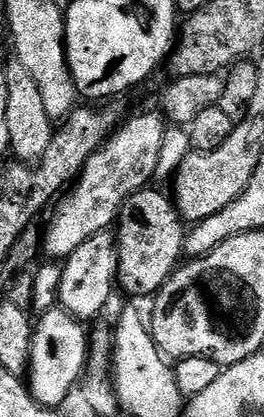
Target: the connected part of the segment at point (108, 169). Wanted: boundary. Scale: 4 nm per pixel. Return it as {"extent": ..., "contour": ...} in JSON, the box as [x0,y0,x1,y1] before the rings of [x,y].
{"extent":[43,113,167,259],"contour":[[[160,113],[157,114],[130,117],[87,160],[80,172],[79,181],[56,203],[57,211],[54,212],[49,227],[44,227],[43,250],[45,254],[49,253],[46,255],[50,259],[67,259],[71,252],[75,252],[75,248],[79,248],[79,244],[87,244],[87,240],[91,240],[91,236],[101,230],[109,230],[116,223],[117,214],[125,201],[152,183],[149,181],[161,162],[161,149],[165,146],[165,126],[167,127],[166,119]]]}

